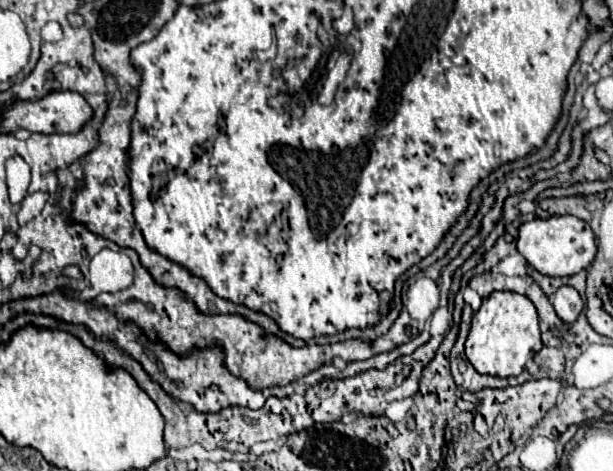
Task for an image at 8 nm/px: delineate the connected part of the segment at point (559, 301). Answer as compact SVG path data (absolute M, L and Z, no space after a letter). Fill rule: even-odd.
M571 286L559 288L559 290L553 294L551 302L553 302L553 308L555 308L557 316L559 316L565 324L575 322L577 316L581 314L581 310L583 310L583 300L581 300L579 292L577 292L575 288L571 288Z

